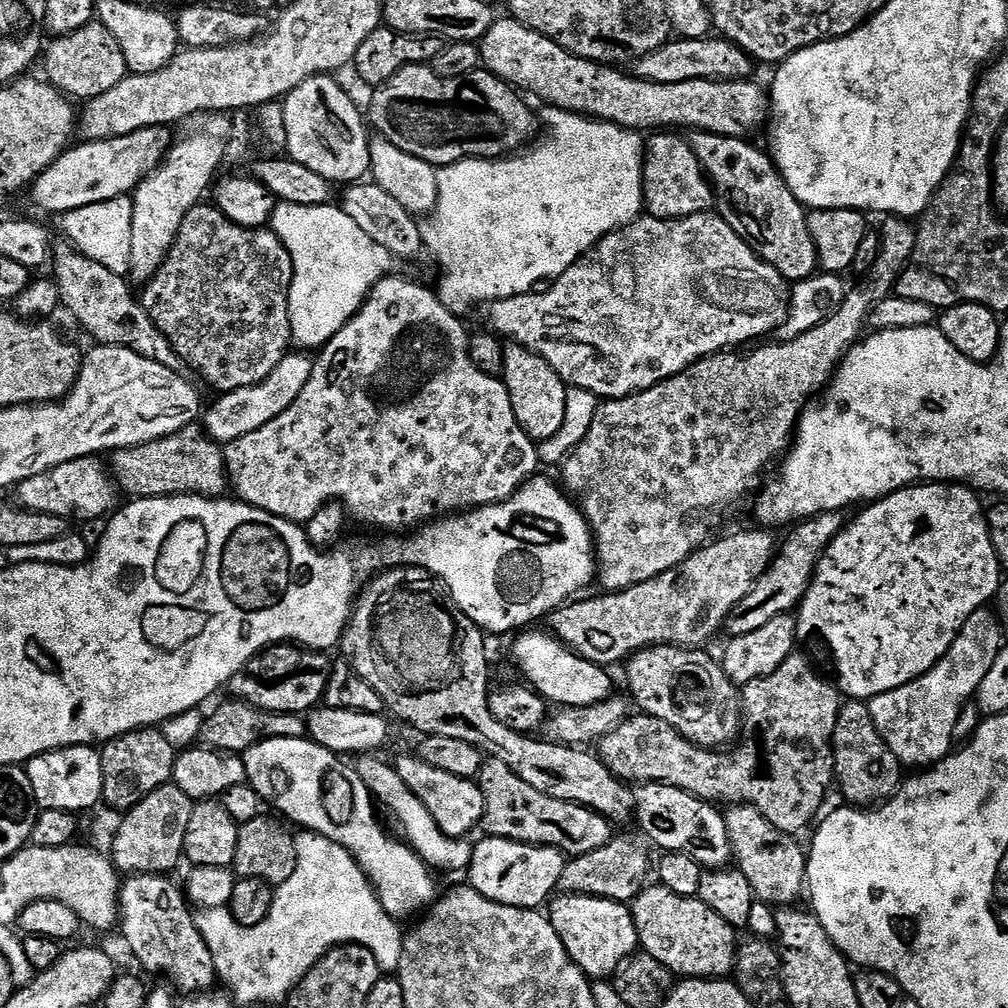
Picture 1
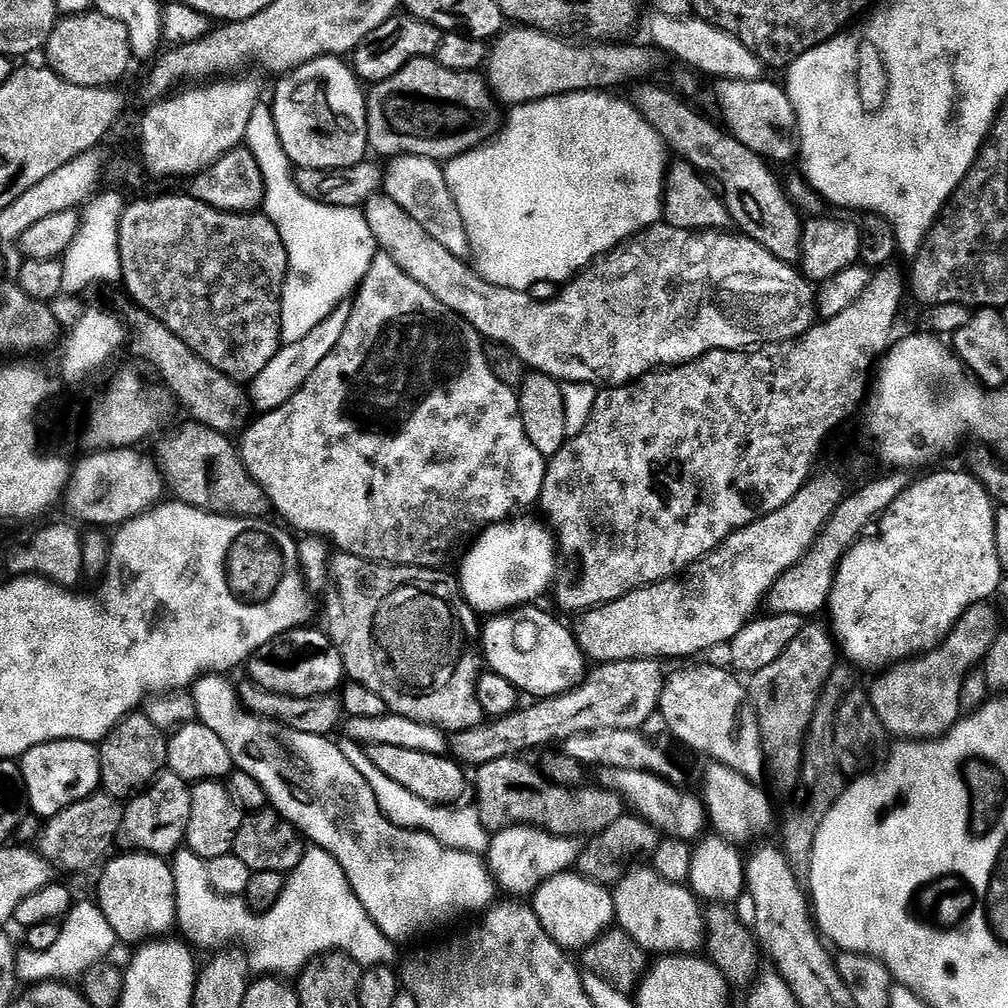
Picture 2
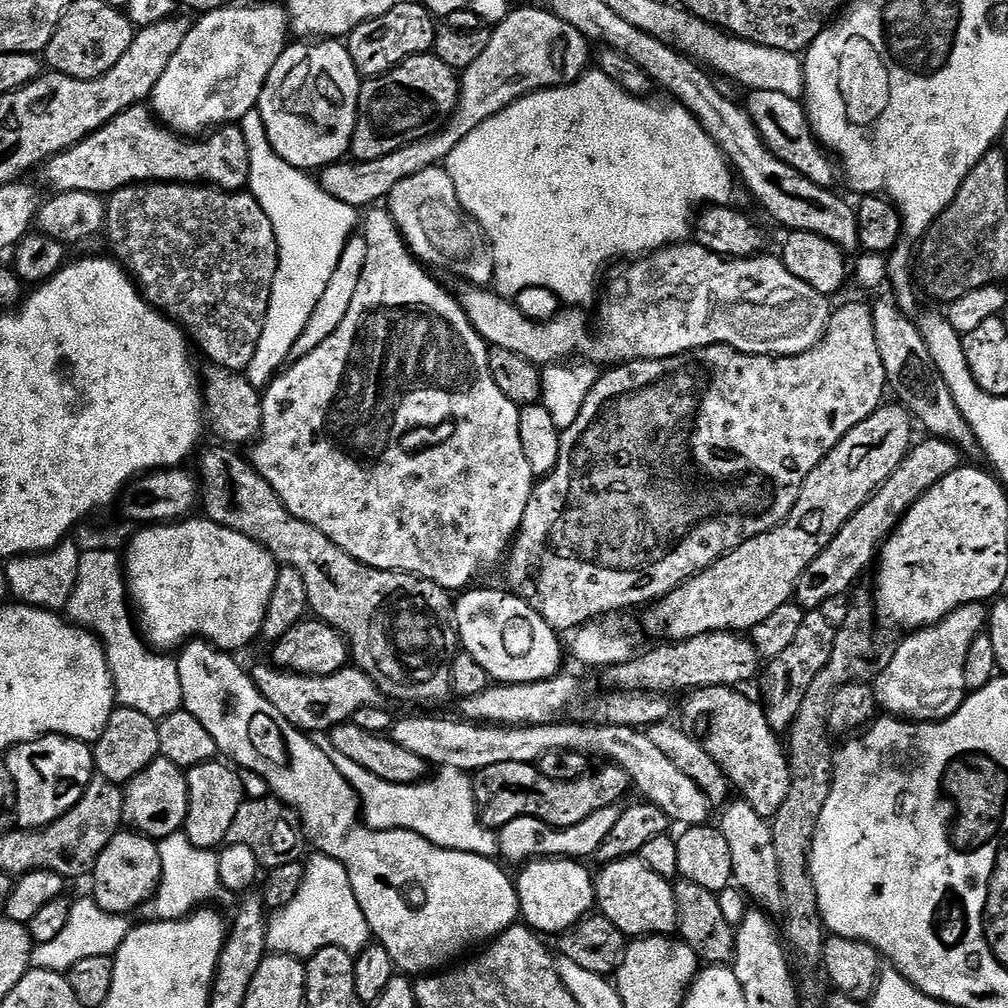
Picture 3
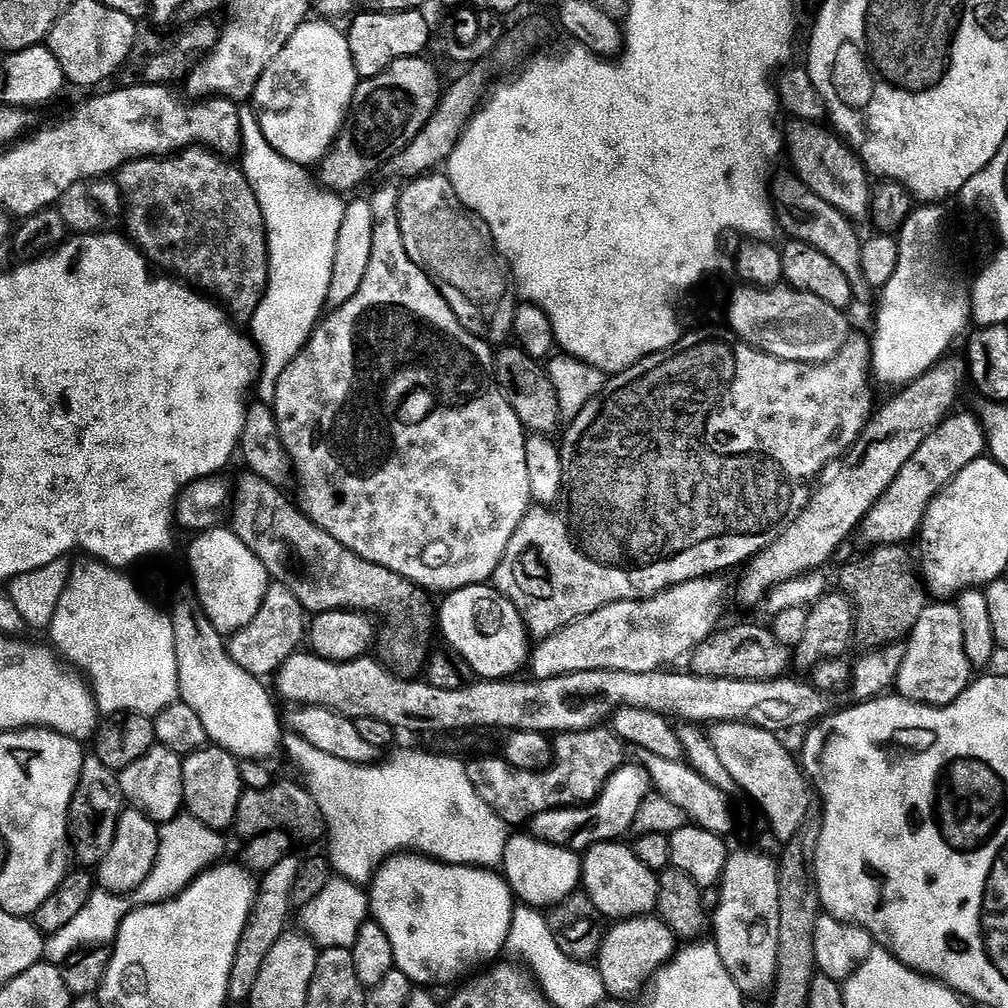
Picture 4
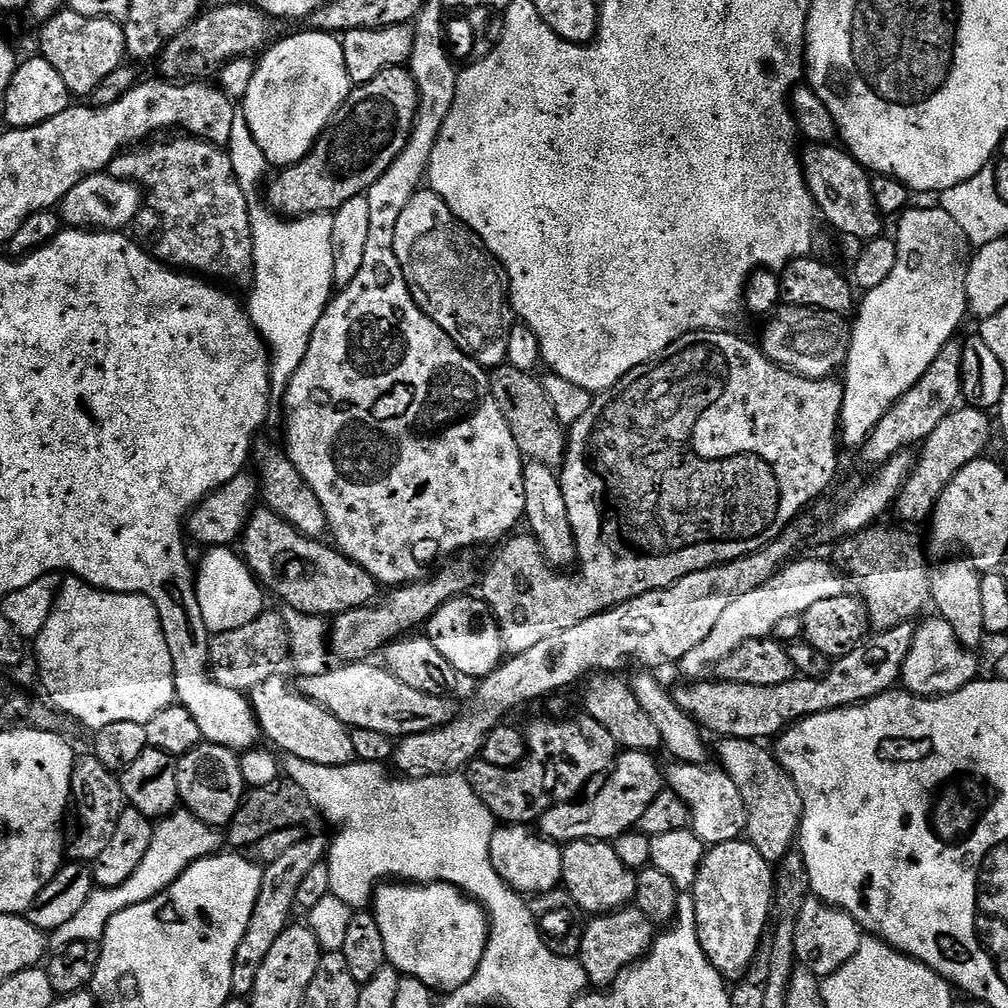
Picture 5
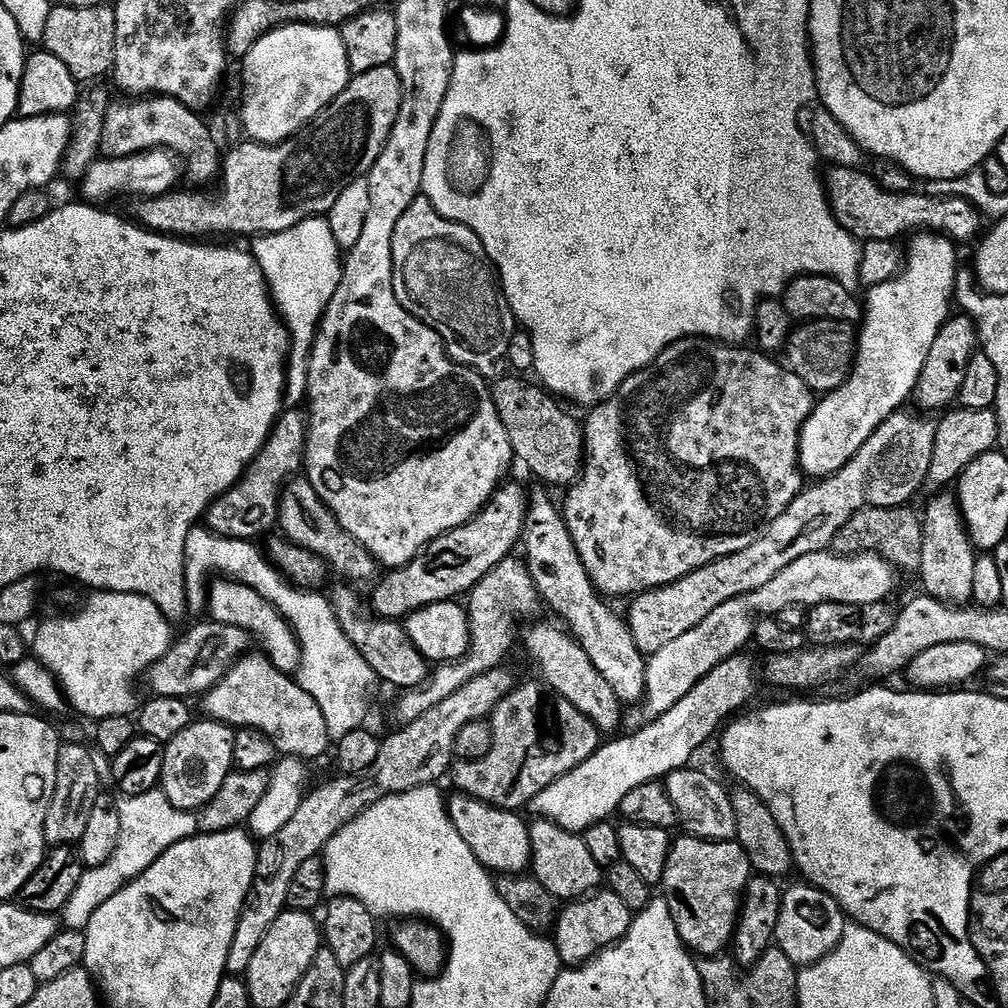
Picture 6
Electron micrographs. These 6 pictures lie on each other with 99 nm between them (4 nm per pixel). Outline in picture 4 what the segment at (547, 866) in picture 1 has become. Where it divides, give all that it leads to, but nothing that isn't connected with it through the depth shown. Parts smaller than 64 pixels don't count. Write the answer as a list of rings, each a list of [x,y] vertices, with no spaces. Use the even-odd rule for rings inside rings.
[[[621,763],[620,769],[608,779],[607,787],[595,801],[595,804],[597,803],[596,808],[588,808],[585,812],[570,813],[561,822],[561,829],[544,828],[538,832],[539,839],[560,842],[563,841],[564,832],[568,832],[567,847],[577,854],[587,852],[596,844],[619,841],[623,837],[620,835],[623,834],[624,828],[631,829],[635,825],[636,815],[642,806],[642,802],[646,802],[646,798],[653,795],[654,792],[652,781],[648,778],[642,778],[641,769],[635,763],[633,763],[634,765],[628,763]]]

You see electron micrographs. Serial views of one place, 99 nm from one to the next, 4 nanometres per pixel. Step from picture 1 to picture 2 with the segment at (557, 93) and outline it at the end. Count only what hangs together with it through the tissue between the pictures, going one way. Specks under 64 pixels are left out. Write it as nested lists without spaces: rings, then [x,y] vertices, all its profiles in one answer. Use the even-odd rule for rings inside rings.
[[[768,78],[758,80],[717,79],[716,108],[724,119],[723,127],[736,137],[742,146],[754,154],[763,156],[765,161],[788,160],[797,155],[798,137],[796,115],[785,85],[775,84]]]

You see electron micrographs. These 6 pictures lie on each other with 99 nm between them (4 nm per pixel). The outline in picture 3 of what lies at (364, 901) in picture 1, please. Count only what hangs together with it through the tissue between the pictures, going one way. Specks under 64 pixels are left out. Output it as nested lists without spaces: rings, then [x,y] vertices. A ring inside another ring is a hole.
[[[178,831],[165,840],[159,841],[160,865],[162,874],[156,894],[148,903],[138,909],[139,915],[145,921],[180,920],[199,909],[211,905],[216,895],[221,895],[222,889],[218,878],[218,855],[215,851],[194,846]],[[313,855],[312,861],[304,864],[304,881],[298,889],[298,895],[290,906],[273,911],[268,921],[268,947],[273,953],[282,956],[307,958],[326,946],[338,946],[350,953],[361,952],[370,943],[370,933],[366,914],[362,914],[362,906],[358,906],[358,898],[354,898],[354,890],[350,886],[350,878],[343,864],[331,860],[329,856]]]

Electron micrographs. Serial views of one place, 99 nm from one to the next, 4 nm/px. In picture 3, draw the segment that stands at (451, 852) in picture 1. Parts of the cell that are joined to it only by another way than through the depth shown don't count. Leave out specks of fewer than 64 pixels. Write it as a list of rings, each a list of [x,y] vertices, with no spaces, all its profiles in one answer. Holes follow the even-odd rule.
[[[333,755],[332,761],[357,796],[364,792],[380,792],[380,812],[386,812],[386,832],[413,832],[429,840],[435,848],[448,848],[452,852],[469,852],[489,858],[497,855],[497,833],[485,828],[476,813],[476,795],[472,789],[474,780],[469,773],[441,768],[435,773],[436,777],[433,775],[415,784],[395,784],[370,774],[370,770],[362,770],[362,766],[358,766],[358,762],[350,762],[350,758]]]

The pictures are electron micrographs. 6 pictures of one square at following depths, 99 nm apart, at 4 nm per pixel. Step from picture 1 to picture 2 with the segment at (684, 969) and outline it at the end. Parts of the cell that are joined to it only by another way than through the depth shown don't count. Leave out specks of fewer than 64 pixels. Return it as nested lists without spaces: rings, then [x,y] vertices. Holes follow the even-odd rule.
[[[637,866],[627,872],[623,878],[614,885],[612,901],[616,911],[615,923],[618,928],[629,935],[648,954],[660,956],[679,956],[681,954],[696,954],[706,944],[706,912],[701,901],[692,895],[692,889],[674,882],[666,882],[657,872],[648,866]]]

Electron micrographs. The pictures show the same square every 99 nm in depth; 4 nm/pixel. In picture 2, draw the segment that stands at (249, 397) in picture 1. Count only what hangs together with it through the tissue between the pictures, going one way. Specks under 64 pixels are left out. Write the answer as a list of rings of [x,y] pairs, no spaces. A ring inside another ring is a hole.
[[[341,302],[326,319],[314,326],[314,330],[310,330],[310,334],[306,334],[306,338],[298,338],[298,342],[280,347],[278,354],[274,354],[270,362],[266,362],[266,370],[262,370],[262,374],[250,381],[251,407],[253,404],[257,408],[255,411],[263,414],[274,411],[288,401],[304,385],[306,378],[310,378],[310,374],[318,370],[322,358],[326,358],[326,354],[330,354],[330,350],[338,346],[338,338],[342,338],[342,330],[346,330],[346,322],[351,313],[351,303]]]

